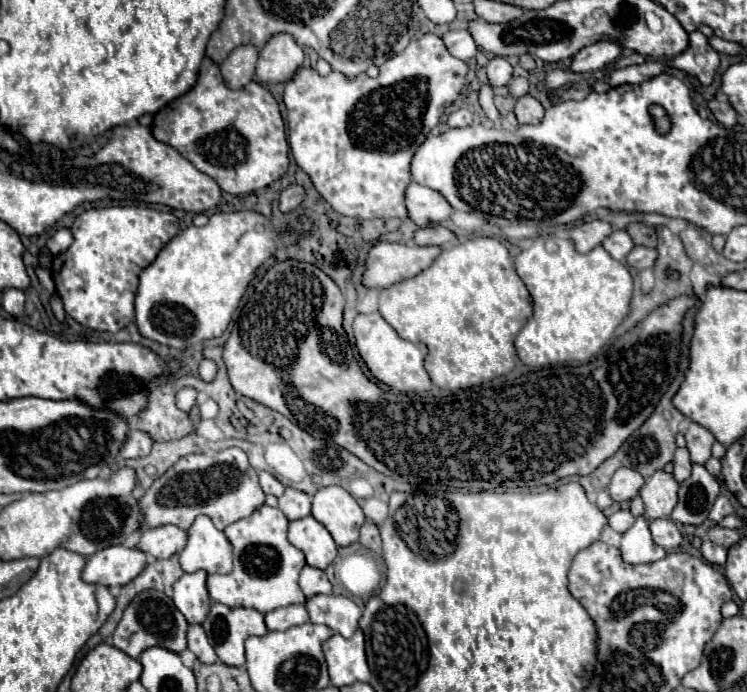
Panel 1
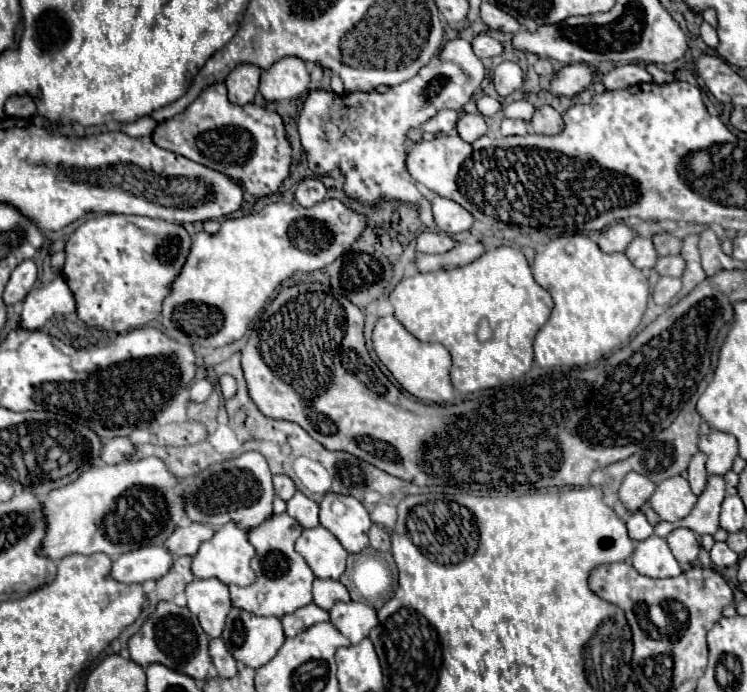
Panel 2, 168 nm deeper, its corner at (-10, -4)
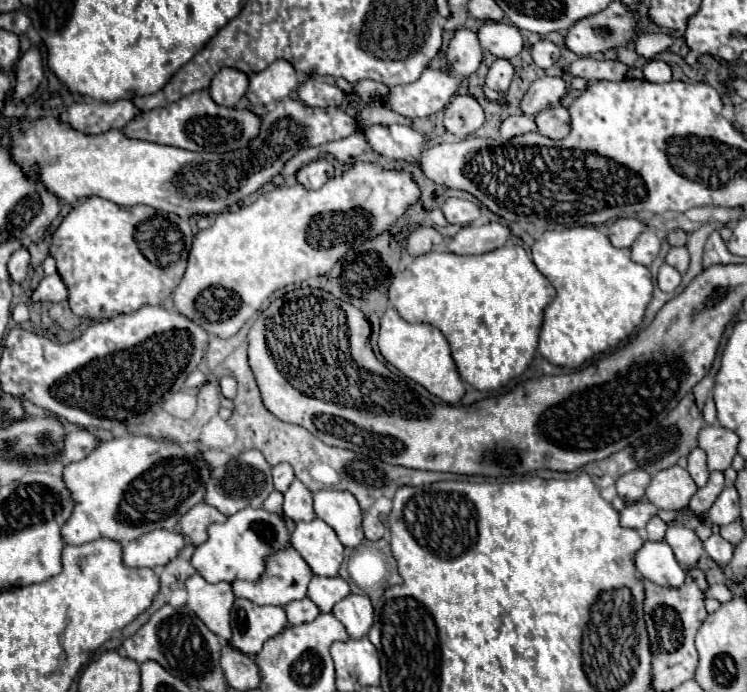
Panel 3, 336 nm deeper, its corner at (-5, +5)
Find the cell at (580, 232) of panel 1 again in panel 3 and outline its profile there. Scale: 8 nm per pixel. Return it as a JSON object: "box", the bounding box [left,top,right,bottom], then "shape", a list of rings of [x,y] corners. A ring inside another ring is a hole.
{"box":[607,217,645,247],"shape":[[[631,217],[631,219],[617,219],[607,227],[607,235],[615,247],[631,247],[633,241],[643,233],[645,225],[643,221]]]}

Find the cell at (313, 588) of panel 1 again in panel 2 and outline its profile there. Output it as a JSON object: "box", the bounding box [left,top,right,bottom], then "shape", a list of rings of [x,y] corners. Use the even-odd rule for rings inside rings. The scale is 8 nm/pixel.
{"box":[312,578,350,610],"shape":[[[316,578],[312,590],[314,590],[314,604],[318,604],[324,610],[330,610],[334,606],[334,602],[338,602],[338,600],[350,602],[348,590],[338,580]]]}

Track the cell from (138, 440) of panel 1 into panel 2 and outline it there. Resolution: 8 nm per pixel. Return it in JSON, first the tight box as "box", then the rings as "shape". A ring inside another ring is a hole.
{"box":[100,438,136,464],"shape":[[[114,438],[114,440],[106,440],[100,458],[106,464],[118,464],[118,462],[126,462],[132,458],[132,454],[136,452],[136,446],[132,444],[130,438]]]}

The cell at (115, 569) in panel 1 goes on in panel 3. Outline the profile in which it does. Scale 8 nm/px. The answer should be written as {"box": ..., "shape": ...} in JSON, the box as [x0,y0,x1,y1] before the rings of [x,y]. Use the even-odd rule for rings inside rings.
{"box":[123,529,187,567],"shape":[[[155,529],[123,547],[123,563],[127,567],[157,567],[167,565],[187,545],[185,537],[177,531]]]}

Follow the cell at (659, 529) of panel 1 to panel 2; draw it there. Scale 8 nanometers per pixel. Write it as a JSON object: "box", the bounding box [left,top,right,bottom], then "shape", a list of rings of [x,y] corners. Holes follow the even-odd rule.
{"box":[666,528,700,564],"shape":[[[676,528],[666,536],[666,540],[668,540],[668,546],[670,546],[674,558],[680,564],[692,564],[698,558],[700,542],[692,530]]]}

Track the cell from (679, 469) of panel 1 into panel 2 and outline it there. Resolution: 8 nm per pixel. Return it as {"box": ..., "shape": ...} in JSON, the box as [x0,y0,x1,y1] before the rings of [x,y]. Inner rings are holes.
{"box":[688,452,708,494],"shape":[[[698,452],[698,454],[694,454],[694,458],[690,460],[690,466],[688,466],[688,484],[694,494],[700,494],[706,486],[708,472],[704,468],[704,462],[706,462],[706,456],[702,452]]]}

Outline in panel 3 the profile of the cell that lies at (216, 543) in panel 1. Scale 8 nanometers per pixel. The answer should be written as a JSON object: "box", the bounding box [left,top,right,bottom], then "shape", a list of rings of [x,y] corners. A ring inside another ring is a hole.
{"box":[191,507,291,583],"shape":[[[247,507],[231,515],[225,523],[213,523],[209,527],[209,539],[195,549],[191,565],[209,583],[233,583],[235,579],[257,581],[257,577],[261,577],[261,573],[265,571],[265,557],[269,557],[269,553],[275,553],[277,549],[289,547],[289,537],[291,535],[283,515],[269,513],[261,507]]]}

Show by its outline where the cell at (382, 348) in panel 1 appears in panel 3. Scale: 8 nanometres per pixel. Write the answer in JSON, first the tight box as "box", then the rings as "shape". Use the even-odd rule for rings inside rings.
{"box":[379,307,465,405],"shape":[[[389,307],[381,319],[379,351],[403,375],[407,375],[415,383],[423,385],[427,391],[431,391],[433,395],[437,395],[445,403],[457,405],[463,399],[465,383],[459,377],[457,365],[451,357],[449,341],[443,337],[443,333],[437,327],[423,325],[423,323],[407,323],[405,319],[399,317],[395,307]]]}

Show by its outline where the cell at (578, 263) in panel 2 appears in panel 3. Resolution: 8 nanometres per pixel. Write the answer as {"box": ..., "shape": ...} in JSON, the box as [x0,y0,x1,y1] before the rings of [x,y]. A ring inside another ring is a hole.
{"box":[533,225,653,369],"shape":[[[589,225],[545,231],[533,243],[533,263],[557,291],[545,309],[537,349],[557,367],[579,369],[595,355],[615,351],[639,327],[653,297],[649,269],[631,261],[631,249],[613,247],[605,233]]]}

